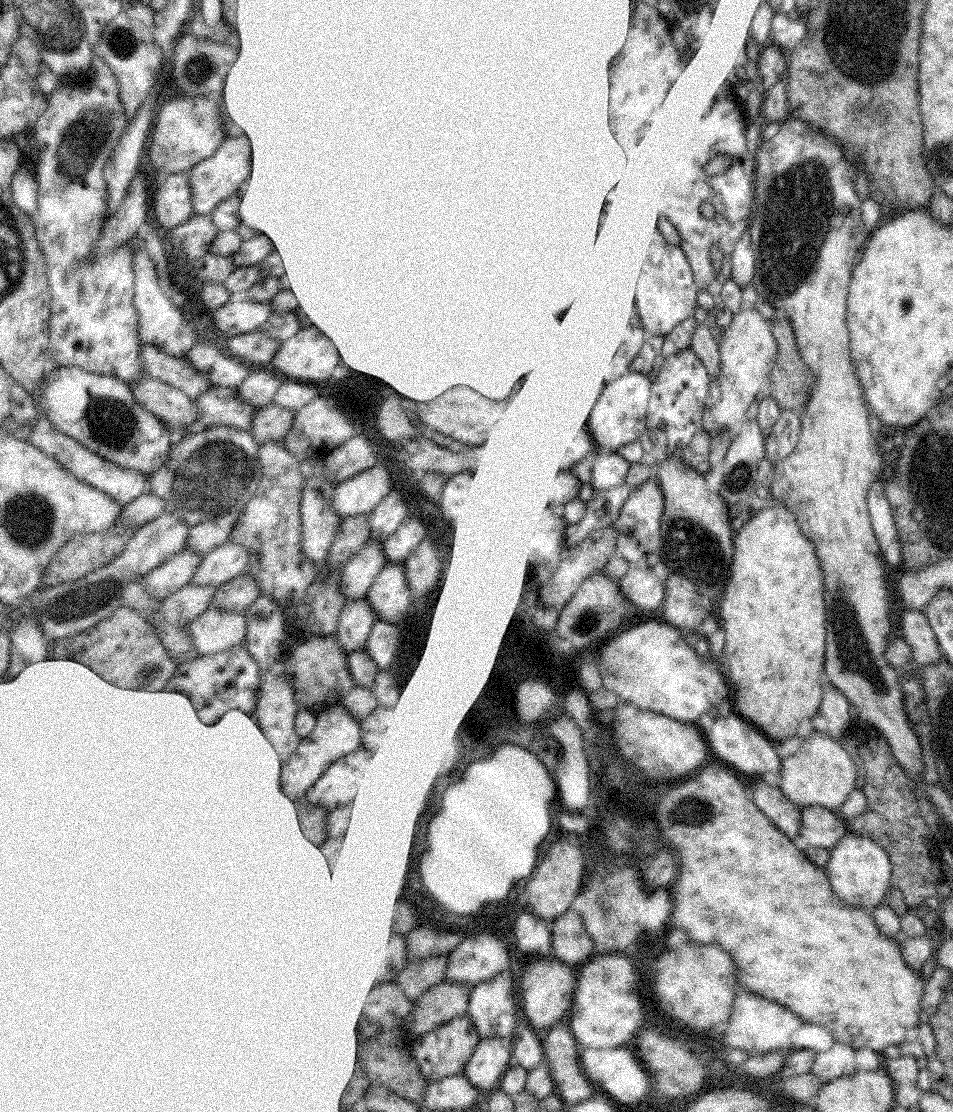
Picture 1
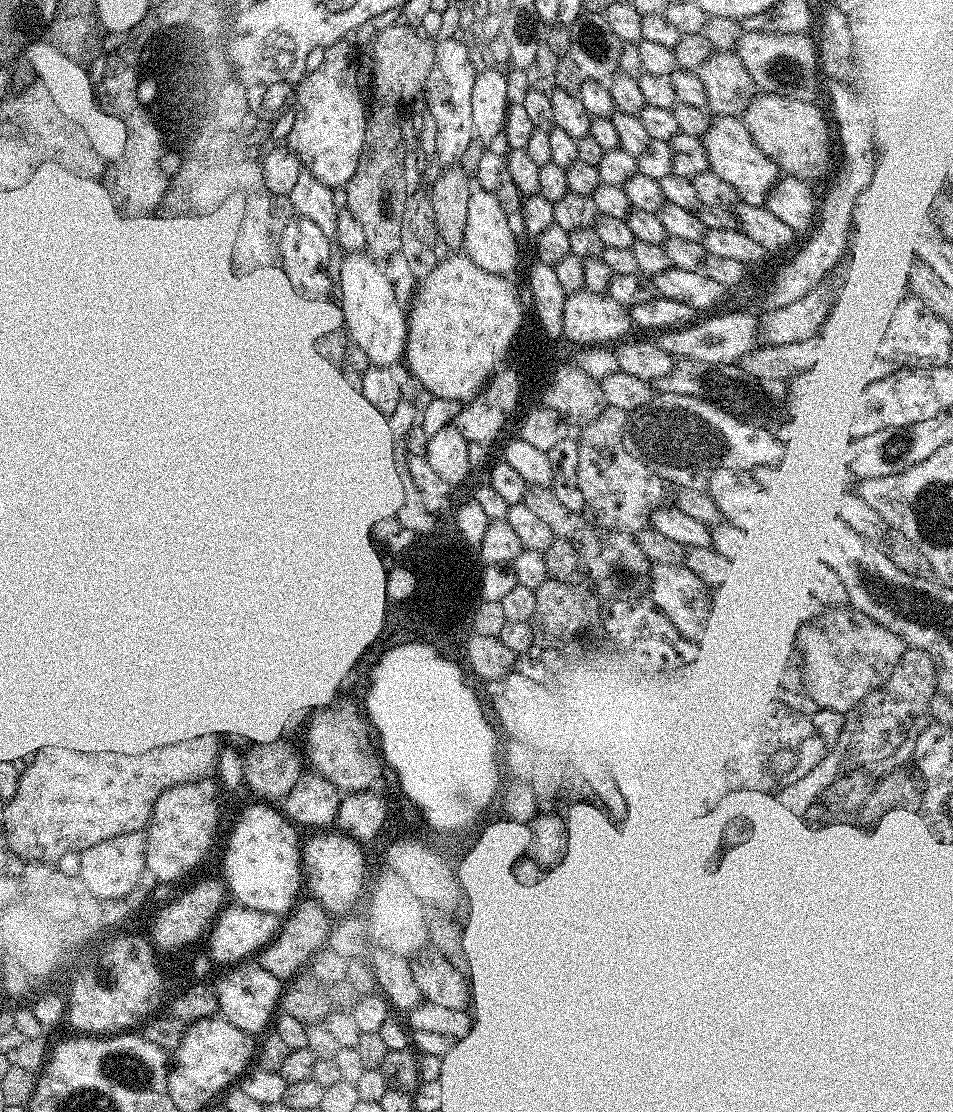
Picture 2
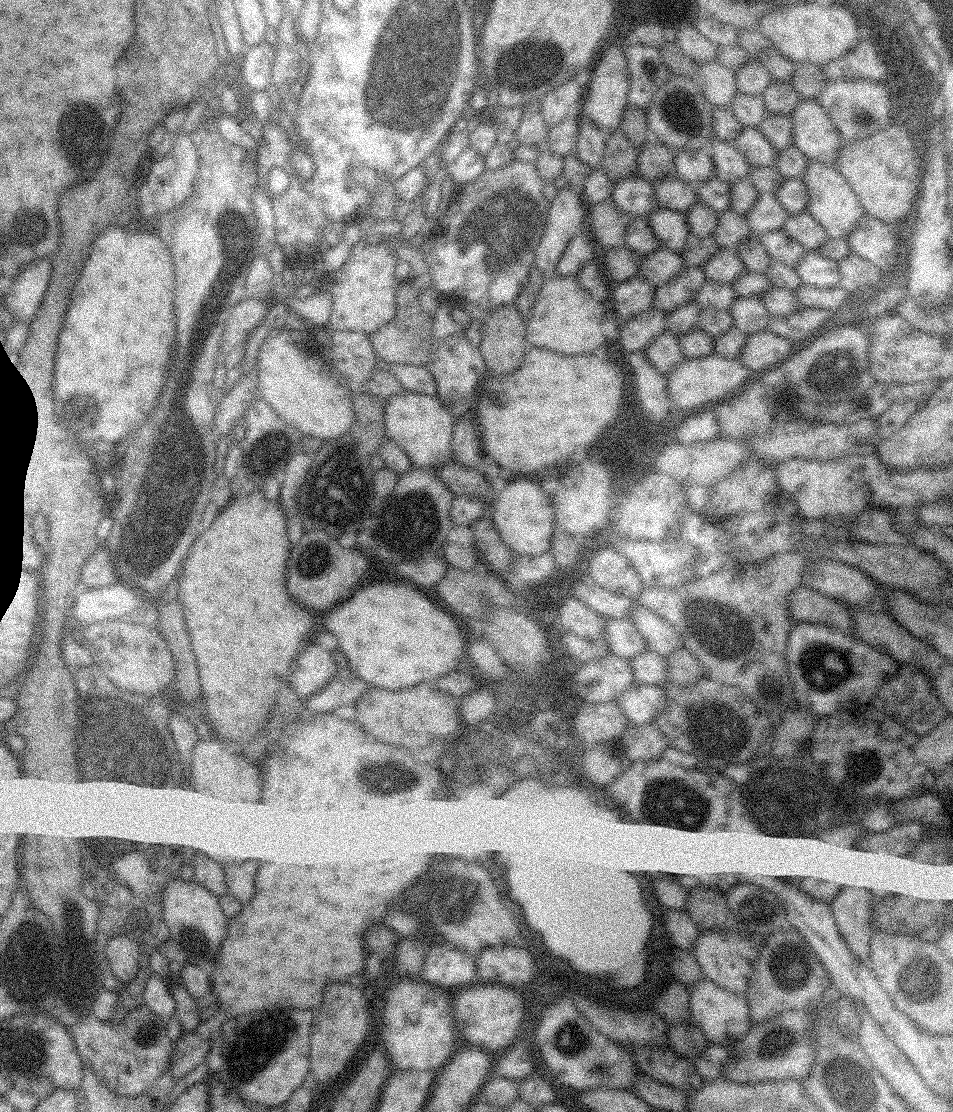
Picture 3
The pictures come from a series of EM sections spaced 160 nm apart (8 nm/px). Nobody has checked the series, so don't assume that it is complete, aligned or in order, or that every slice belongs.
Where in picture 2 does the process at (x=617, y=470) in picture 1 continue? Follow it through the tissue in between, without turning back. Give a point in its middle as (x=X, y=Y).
(x=379, y=388)

